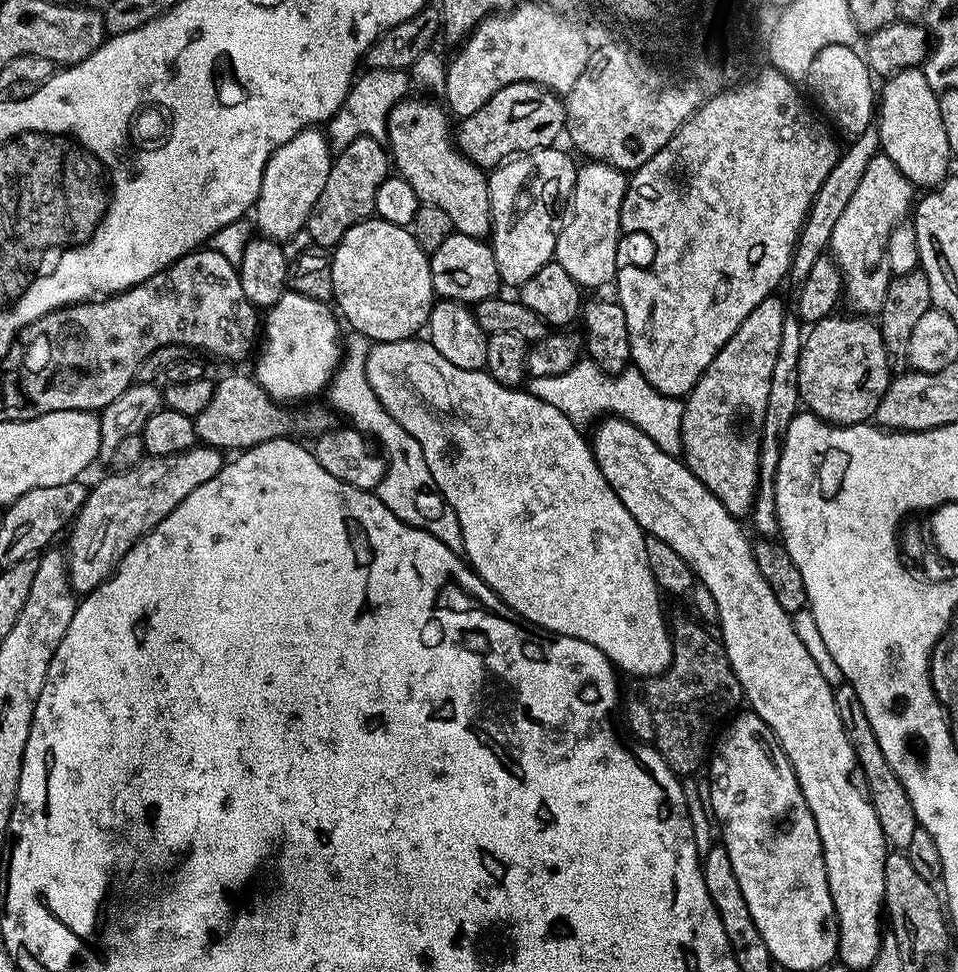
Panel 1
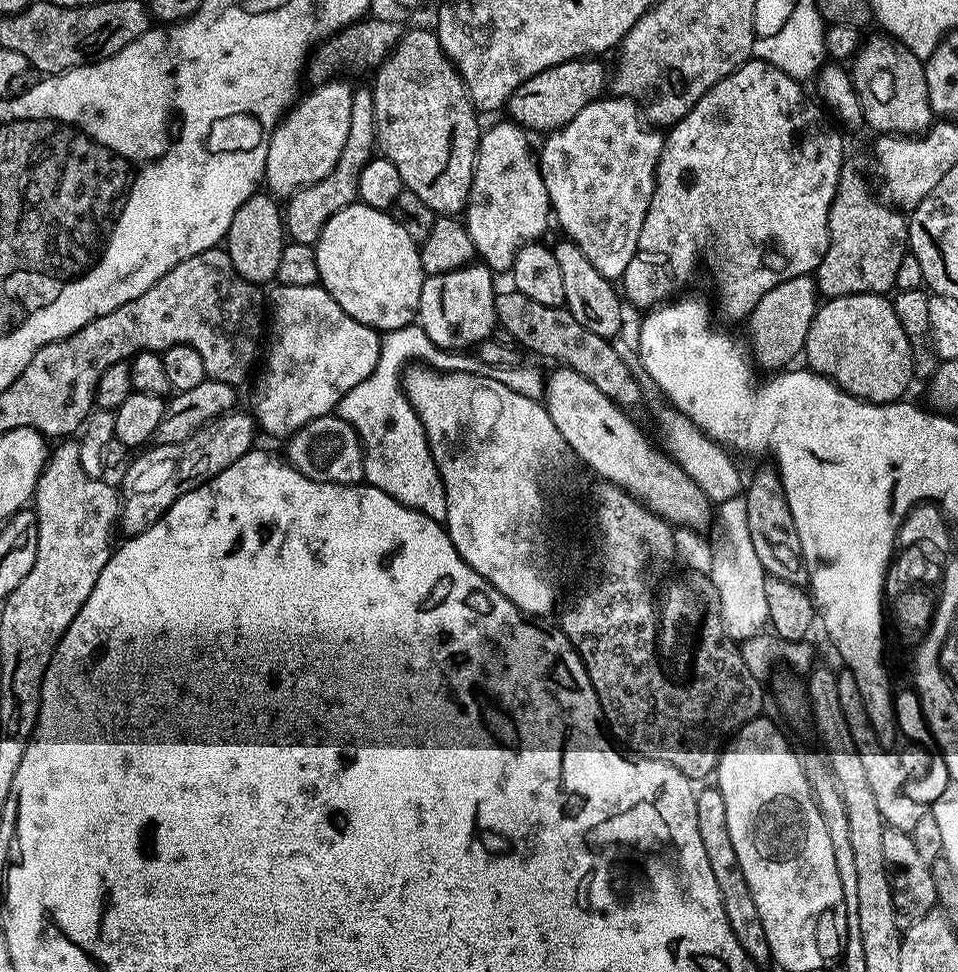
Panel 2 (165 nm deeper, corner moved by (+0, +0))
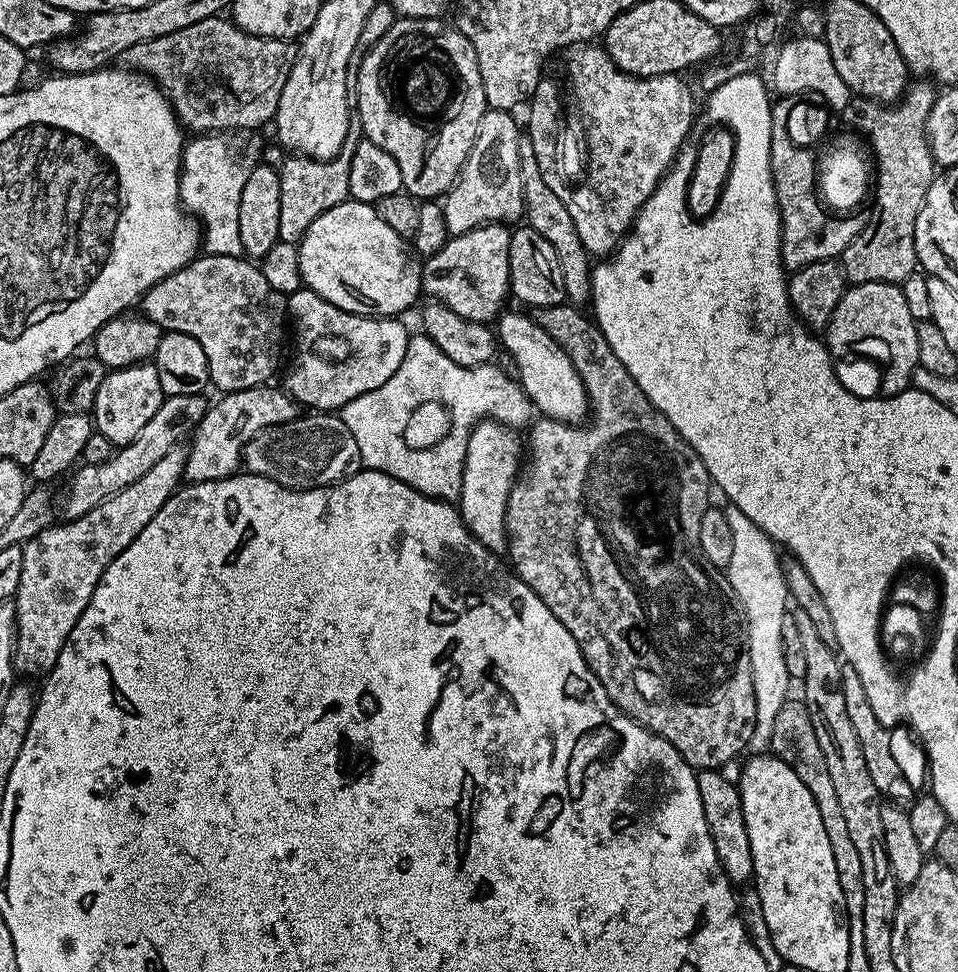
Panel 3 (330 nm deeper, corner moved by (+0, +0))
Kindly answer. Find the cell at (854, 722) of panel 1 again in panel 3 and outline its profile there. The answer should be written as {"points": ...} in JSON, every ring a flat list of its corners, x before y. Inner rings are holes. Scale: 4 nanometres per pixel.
{"points":[[847,662,841,663,842,670,842,695,846,701,846,714,854,730,858,734,858,742,862,742,862,754,866,754,866,766,870,770,870,778,874,778,874,786,878,786,881,797,885,801,901,806,911,806,918,795,916,784,912,781,910,773,904,769,902,761,896,757,896,748,892,745,893,729,882,726,878,717,874,715,874,709,866,698,866,689,862,687,862,678]]}

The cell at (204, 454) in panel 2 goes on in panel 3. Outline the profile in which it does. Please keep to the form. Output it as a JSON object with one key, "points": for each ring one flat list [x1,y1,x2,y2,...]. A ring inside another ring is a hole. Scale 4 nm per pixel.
{"points":[[261,386,247,388,221,395,220,401,209,407,208,413,196,428,187,445,188,461,184,463,184,474,189,481,201,484,207,480,221,480,237,475,242,464,244,447,254,434,263,428,278,426,296,419,298,405,283,387]]}

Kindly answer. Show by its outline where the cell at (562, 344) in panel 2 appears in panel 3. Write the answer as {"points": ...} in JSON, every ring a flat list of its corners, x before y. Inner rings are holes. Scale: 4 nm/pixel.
{"points":[[568,302,538,308,534,312,536,324,542,326,542,330,546,330,546,334,550,334,550,338,554,338,554,342,562,346,566,358,574,362,590,401,590,415,586,422,579,426,563,424,560,420,540,418,537,419,536,425,533,423,527,429,529,432,528,440,526,436,526,456,532,461,529,464,527,461,521,467,516,484,510,490,504,523,506,553,508,552,509,556,507,559,510,561,512,571,520,580,526,582,526,586,530,586,530,590,534,590,534,594,538,594,542,602,546,602,550,614,554,614,554,618,558,618,558,622,562,622,562,626,570,630,570,634,578,642,584,661,588,663,598,682,602,682,606,694,620,707,621,712,631,716,643,728,648,728,651,732,657,732,662,738,666,738,666,742,673,744,678,754,682,754,682,758,694,770,706,768,720,770,725,767,723,764,730,763,744,747,747,749,751,745,756,725,756,699,746,636,743,631,736,632,735,626,732,625,732,619,735,618,736,612,738,613,732,587,727,575,709,560,705,560,700,552,698,529,702,523,702,514,706,514,706,510,710,507,708,471,702,458,698,458,695,450,678,434,678,430,674,430,672,423,653,406,650,398,646,398,638,382,634,382,630,370,626,370,618,354,610,350,600,329,587,315,584,317,580,312,583,311,579,307]]}

